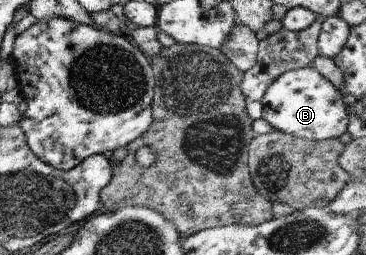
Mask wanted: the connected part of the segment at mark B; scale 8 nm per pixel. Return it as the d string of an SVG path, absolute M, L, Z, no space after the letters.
M307 66L286 71L271 82L261 96L261 118L273 130L299 139L338 139L347 129L347 112L339 90L315 68Z

